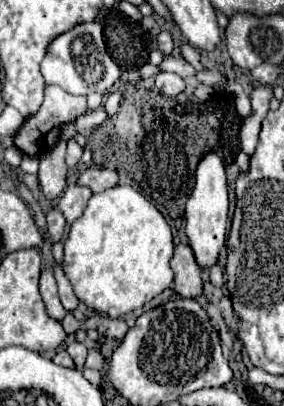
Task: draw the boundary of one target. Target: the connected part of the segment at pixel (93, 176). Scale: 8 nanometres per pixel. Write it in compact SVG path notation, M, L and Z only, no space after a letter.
M88 167L80 177L80 185L88 185L94 193L100 193L104 189L118 185L118 173L114 169L102 169L102 167Z

